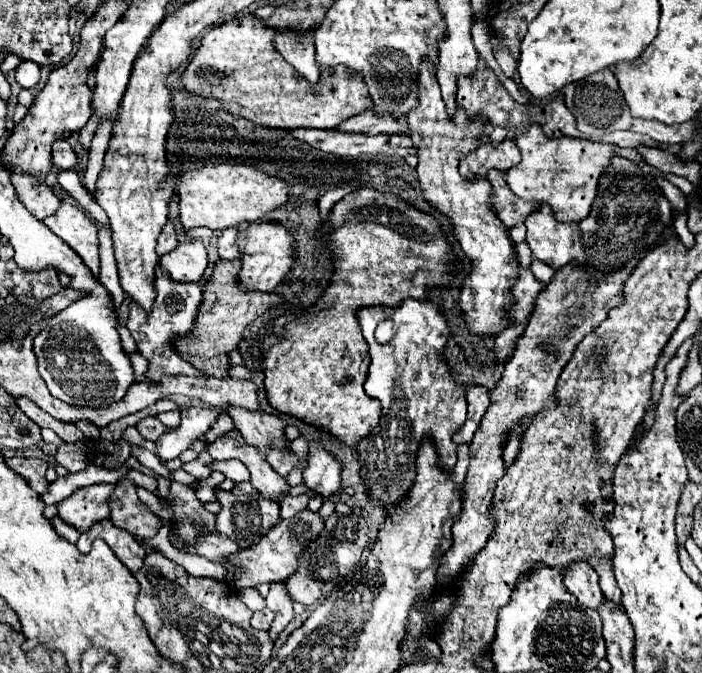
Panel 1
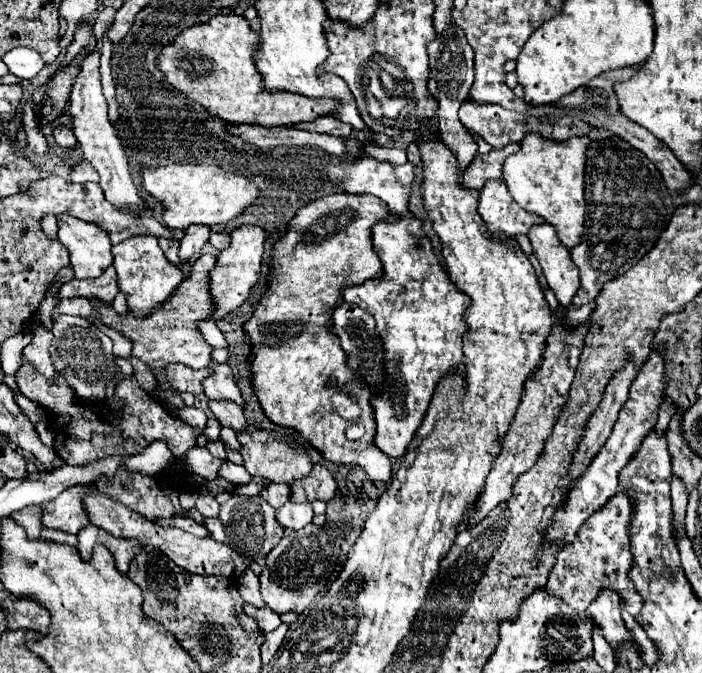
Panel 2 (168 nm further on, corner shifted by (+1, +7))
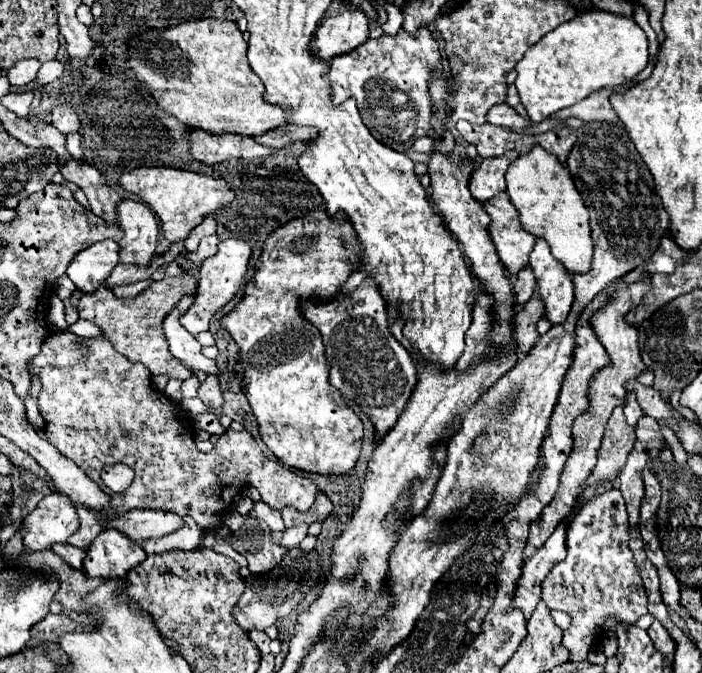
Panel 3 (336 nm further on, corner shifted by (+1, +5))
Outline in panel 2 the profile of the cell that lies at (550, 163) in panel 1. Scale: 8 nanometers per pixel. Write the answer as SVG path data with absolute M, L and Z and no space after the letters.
M530 134L522 140L516 156L508 156L504 162L504 182L512 198L536 216L542 216L556 228L560 242L572 250L582 240L586 200L584 200L584 162L586 162L588 136L570 138L566 142L546 140L540 134Z

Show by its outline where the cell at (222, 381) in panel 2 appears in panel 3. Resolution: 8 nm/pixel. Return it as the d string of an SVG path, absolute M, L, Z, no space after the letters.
M186 296L164 320L164 334L168 338L170 344L170 352L188 368L194 372L194 376L204 382L210 374L218 376L218 366L214 360L206 358L202 354L202 346L196 342L196 338L188 332L182 330L180 324L180 316L190 308L192 304L192 296Z

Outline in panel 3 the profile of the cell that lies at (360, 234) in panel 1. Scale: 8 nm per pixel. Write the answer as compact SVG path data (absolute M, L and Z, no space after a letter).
M316 210L318 216L304 216L304 218L294 218L294 222L288 222L286 226L280 226L278 230L274 230L274 234L270 234L264 242L262 248L262 256L256 262L256 274L254 280L246 286L244 290L244 298L240 300L240 304L236 304L236 308L224 316L222 326L232 334L232 338L236 340L236 344L240 346L240 360L244 362L244 390L248 396L248 402L258 418L260 424L260 434L264 444L272 450L272 454L276 458L280 458L284 464L306 470L306 472L316 472L316 474L346 474L354 468L358 456L360 456L360 442L362 442L362 420L348 408L348 404L344 402L342 394L338 394L338 390L334 390L334 386L328 382L328 360L326 360L326 348L322 344L322 336L318 332L318 328L314 328L314 324L310 320L306 320L300 312L300 302L302 300L316 300L316 302L326 302L332 296L336 296L340 292L340 286L346 284L346 280L352 276L354 270L362 268L362 250L358 244L358 236L354 234L354 226L350 222L346 222L346 218L342 218L342 214L338 214L338 218L330 218L326 214L326 210Z

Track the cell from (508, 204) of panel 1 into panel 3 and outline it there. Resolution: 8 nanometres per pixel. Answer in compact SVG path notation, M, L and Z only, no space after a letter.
M496 194L494 198L484 202L486 212L490 214L488 234L496 246L500 260L504 262L510 274L516 274L522 266L528 264L528 254L536 244L534 234L522 230L518 222L518 212L510 202L508 194Z

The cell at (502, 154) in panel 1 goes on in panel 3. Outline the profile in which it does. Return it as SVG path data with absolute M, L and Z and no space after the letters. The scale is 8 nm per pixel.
M510 150L498 158L484 158L482 164L472 172L468 188L478 202L486 202L492 196L496 196L498 192L506 190L504 174L508 170L508 164L514 158L518 158L518 152L514 152L514 150Z

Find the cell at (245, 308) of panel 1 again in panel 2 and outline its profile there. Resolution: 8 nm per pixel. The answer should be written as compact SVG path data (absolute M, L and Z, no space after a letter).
M212 254L200 256L192 268L188 278L172 292L172 296L160 304L154 312L148 316L134 316L134 312L118 314L110 304L104 304L100 300L92 300L96 318L108 326L124 334L132 342L132 356L140 358L150 368L164 368L168 364L184 364L188 368L206 368L210 364L210 352L212 346L202 338L198 330L198 322L208 318L212 312L210 306L210 268L214 268L216 258Z

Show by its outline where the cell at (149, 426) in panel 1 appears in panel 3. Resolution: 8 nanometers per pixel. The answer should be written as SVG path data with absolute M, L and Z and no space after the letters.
M54 332L48 336L48 340L42 344L42 350L26 364L26 372L30 376L36 376L42 384L40 396L38 396L38 410L46 422L44 432L48 436L48 442L54 444L60 454L64 454L68 460L72 460L76 466L80 466L90 480L96 484L102 482L100 472L106 464L128 464L136 472L136 478L128 492L114 494L106 486L102 486L104 492L112 498L110 510L116 514L128 512L132 508L160 508L160 510L172 510L180 516L190 514L196 524L206 528L216 528L220 524L218 512L224 512L228 506L232 507L234 496L246 486L252 484L258 488L262 500L270 504L276 510L282 510L286 506L294 506L300 512L306 512L316 496L316 484L302 476L300 472L284 466L280 460L268 456L264 450L260 450L260 444L256 438L248 432L236 432L228 428L218 444L210 452L200 452L194 444L194 430L190 416L182 410L180 404L170 400L166 394L152 388L150 372L142 364L134 364L122 354L118 354L110 340L98 338L98 340L82 340L90 348L90 356L82 358L78 350L74 348L74 342L82 340L74 336L72 332Z

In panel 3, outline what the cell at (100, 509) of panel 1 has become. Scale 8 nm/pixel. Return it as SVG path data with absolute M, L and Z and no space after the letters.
M52 492L24 518L24 548L28 552L50 548L54 542L64 544L78 530L78 514L74 504L64 494Z

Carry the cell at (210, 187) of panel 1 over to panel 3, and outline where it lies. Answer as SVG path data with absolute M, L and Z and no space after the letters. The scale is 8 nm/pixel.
M166 166L152 168L134 168L122 174L120 184L124 190L136 194L144 204L152 208L152 212L162 222L162 230L168 242L178 242L188 236L188 232L206 218L206 214L214 214L216 210L226 208L234 198L234 190L228 186L224 178L214 178L208 174L198 174L192 170L178 170Z

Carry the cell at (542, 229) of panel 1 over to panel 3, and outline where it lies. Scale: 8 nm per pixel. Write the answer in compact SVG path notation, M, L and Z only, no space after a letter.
M538 240L532 254L530 266L540 286L540 298L546 304L546 316L552 324L562 324L572 308L574 286L572 278L562 270L562 264L550 254L550 246Z

